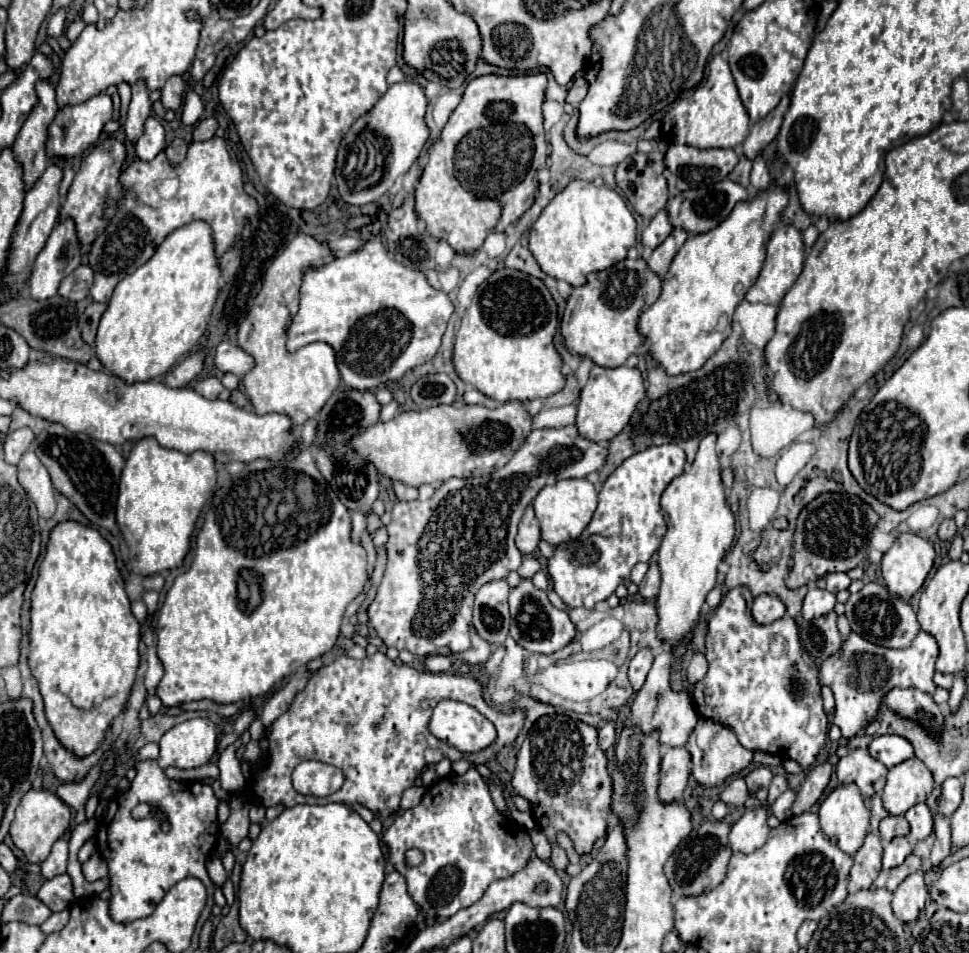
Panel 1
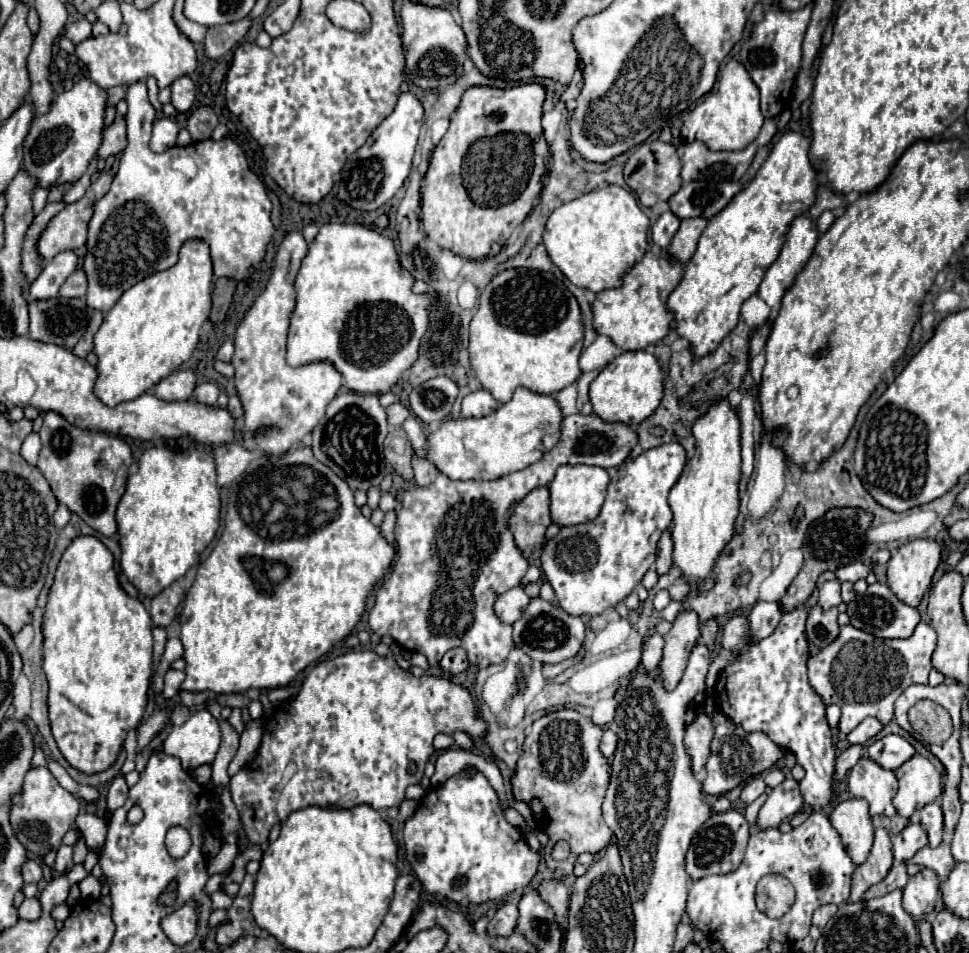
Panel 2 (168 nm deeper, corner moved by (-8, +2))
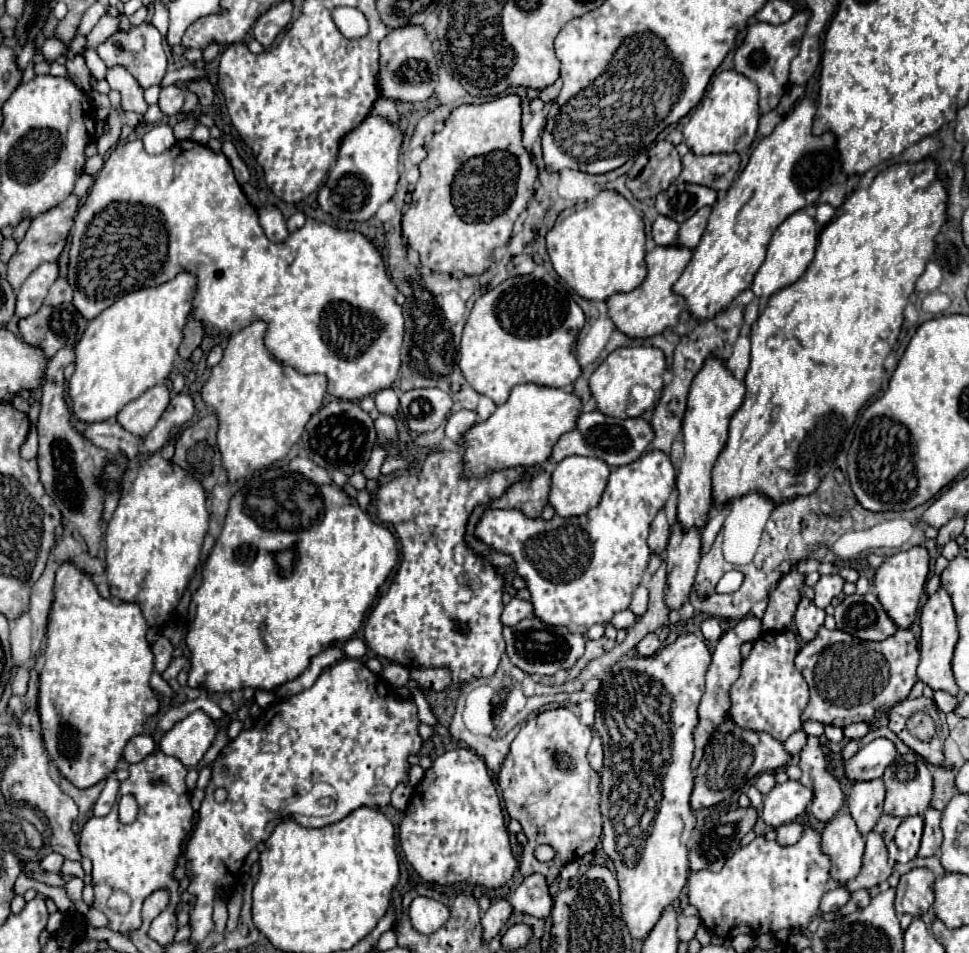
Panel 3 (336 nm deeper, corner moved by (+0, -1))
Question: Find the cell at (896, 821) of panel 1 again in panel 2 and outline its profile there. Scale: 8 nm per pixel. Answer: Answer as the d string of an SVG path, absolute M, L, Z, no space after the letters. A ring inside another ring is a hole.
M892 816L892 818L884 818L884 828L890 832L890 834L898 834L902 828L906 828L910 824L910 818L904 818L904 816Z

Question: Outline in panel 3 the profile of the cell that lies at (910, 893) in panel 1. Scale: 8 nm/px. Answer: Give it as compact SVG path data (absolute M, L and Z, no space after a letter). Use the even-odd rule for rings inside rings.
M912 869L900 877L896 887L896 913L910 913L914 917L924 915L934 903L934 873L930 869Z

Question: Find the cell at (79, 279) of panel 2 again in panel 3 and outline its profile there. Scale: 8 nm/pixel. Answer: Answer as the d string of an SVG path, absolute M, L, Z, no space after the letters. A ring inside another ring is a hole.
M58 277L54 283L52 283L52 287L50 287L50 291L48 291L48 297L46 297L46 303L50 303L50 305L62 305L62 303L68 303L68 301L72 301L72 285L64 279L64 277Z

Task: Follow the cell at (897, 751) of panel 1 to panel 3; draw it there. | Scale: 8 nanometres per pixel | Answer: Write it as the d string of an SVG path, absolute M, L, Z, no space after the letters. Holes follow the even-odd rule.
M874 739L846 761L848 781L870 781L882 777L884 769L896 759L898 751L890 739Z

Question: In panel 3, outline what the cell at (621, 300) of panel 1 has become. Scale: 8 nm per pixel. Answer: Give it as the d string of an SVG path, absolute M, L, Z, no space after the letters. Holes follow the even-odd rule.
M670 245L670 247L656 247L654 251L646 253L646 267L648 275L642 285L628 293L616 293L606 299L608 317L612 319L614 327L630 339L646 339L652 335L660 335L666 329L672 329L678 323L678 315L684 309L684 299L672 291L674 283L682 275L684 267L688 265L692 251L686 247Z

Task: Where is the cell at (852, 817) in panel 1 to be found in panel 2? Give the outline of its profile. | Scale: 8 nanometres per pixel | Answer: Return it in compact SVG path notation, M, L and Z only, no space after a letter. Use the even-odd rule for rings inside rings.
M852 798L840 802L830 814L830 822L840 834L842 844L848 856L852 858L852 862L856 866L864 864L874 840L874 828L872 828L866 800Z

